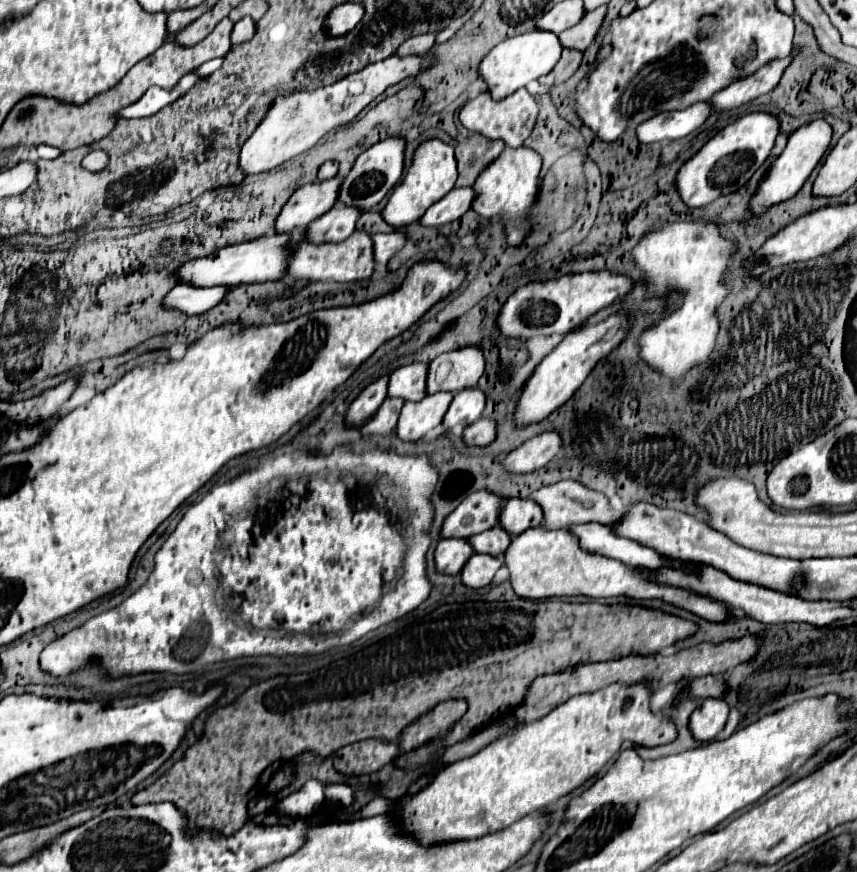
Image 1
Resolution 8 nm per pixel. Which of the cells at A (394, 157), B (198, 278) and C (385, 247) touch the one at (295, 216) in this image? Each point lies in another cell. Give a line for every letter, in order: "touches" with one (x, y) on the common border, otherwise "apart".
A: touches (337, 190)
B: touches (282, 233)
C: apart

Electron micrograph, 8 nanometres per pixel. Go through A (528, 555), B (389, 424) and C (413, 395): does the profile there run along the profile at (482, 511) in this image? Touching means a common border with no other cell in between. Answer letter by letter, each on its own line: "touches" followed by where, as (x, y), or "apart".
A: apart
B: apart
C: apart

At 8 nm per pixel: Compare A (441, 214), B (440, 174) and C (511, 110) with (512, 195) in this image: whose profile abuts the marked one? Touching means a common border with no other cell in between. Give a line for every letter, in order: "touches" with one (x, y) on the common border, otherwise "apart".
A: touches (473, 196)
B: apart
C: touches (513, 146)

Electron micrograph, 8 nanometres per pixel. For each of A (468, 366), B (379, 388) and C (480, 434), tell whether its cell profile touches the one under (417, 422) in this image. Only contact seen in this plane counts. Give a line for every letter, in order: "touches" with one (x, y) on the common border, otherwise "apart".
A: touches (440, 391)
B: apart
C: apart

